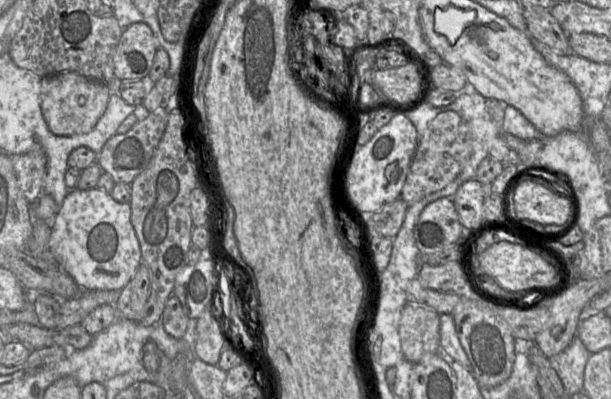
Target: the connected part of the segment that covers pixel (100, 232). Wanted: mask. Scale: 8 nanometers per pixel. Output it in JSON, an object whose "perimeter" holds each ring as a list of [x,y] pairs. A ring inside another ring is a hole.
{"perimeter":[[[98,188],[70,189],[54,218],[50,248],[64,270],[86,290],[121,290],[142,263],[140,244],[131,223],[129,203],[115,201]]]}

